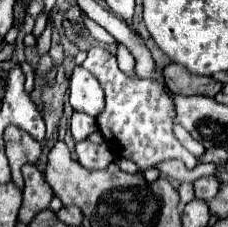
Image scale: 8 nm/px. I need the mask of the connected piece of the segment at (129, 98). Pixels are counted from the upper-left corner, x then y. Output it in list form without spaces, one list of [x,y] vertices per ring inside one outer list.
[[[102,47],[89,49],[83,67],[99,79],[105,91],[105,107],[97,115],[97,125],[115,157],[131,159],[141,167],[141,171],[153,169],[155,165],[171,159],[183,161],[187,169],[193,169],[197,165],[197,157],[191,155],[173,135],[171,125],[175,121],[175,111],[173,101],[169,101],[169,95],[163,85],[139,77],[129,79],[119,71],[115,55],[111,55]]]

